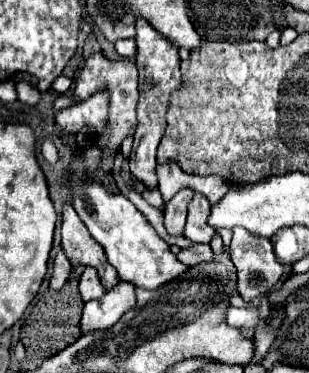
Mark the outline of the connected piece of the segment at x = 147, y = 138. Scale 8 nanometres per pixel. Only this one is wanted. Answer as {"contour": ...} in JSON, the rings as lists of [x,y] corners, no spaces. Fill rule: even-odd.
{"contour":[[[144,18],[136,20],[136,68],[138,68],[138,90],[140,100],[136,106],[138,128],[134,136],[132,154],[128,158],[132,176],[144,184],[146,190],[154,190],[156,182],[156,148],[164,136],[164,116],[168,110],[168,96],[180,88],[180,56],[176,44],[154,30]]]}

